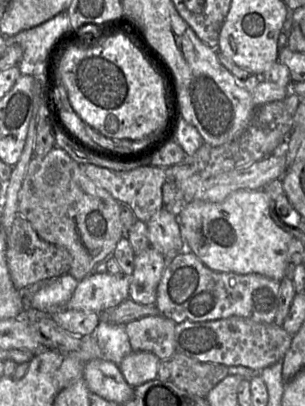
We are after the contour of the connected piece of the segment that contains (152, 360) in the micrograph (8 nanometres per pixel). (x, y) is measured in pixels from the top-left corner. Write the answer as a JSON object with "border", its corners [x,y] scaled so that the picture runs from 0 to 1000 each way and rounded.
{"border":[[[433,867],[390,897],[397,919],[413,941],[439,956],[518,924],[525,884],[495,867]]]}

